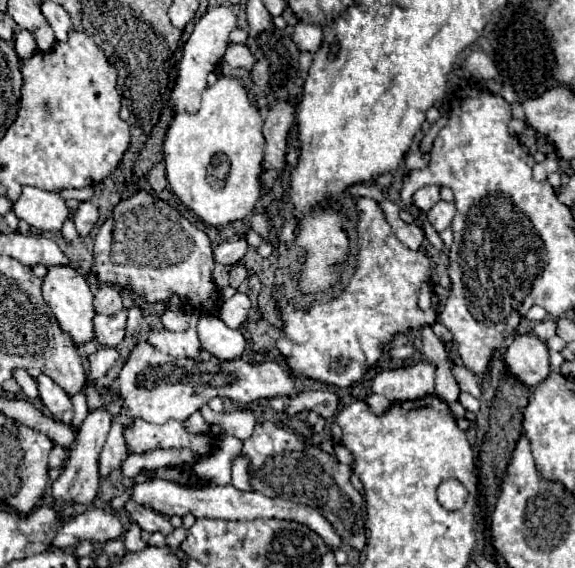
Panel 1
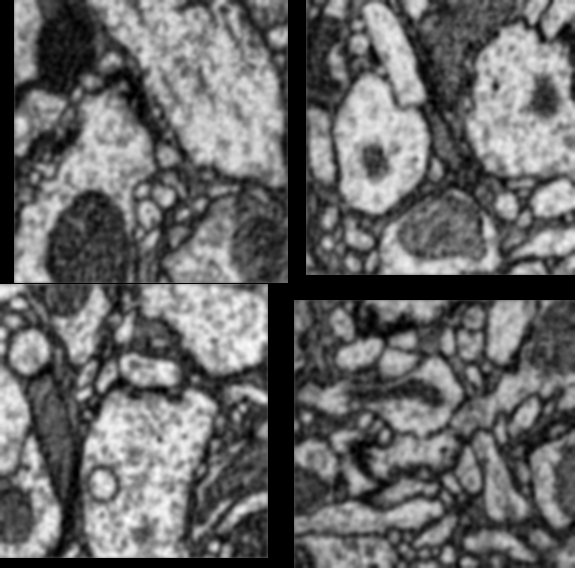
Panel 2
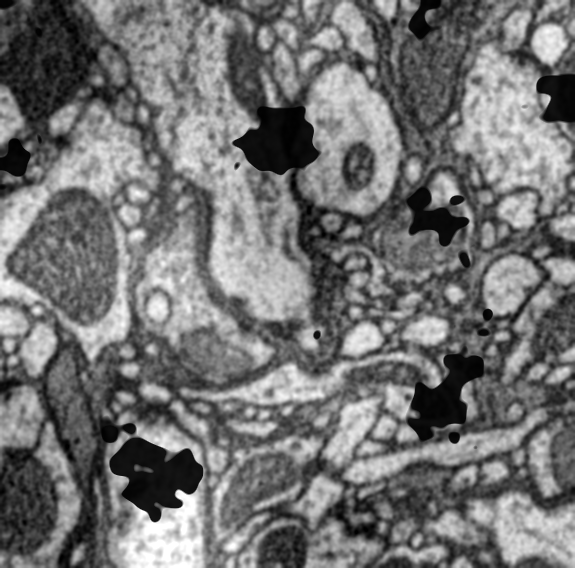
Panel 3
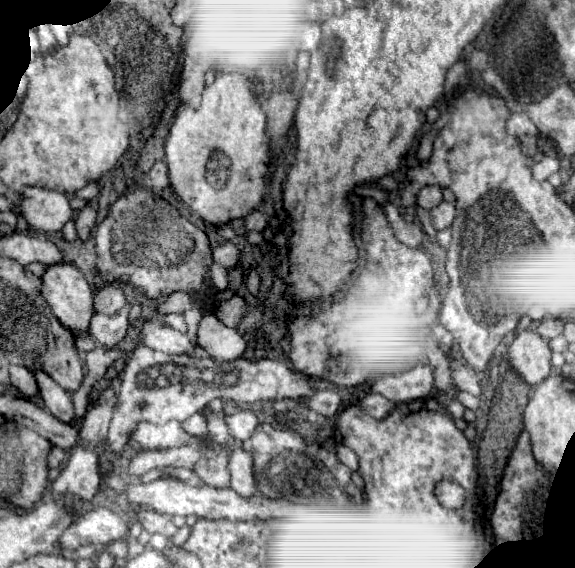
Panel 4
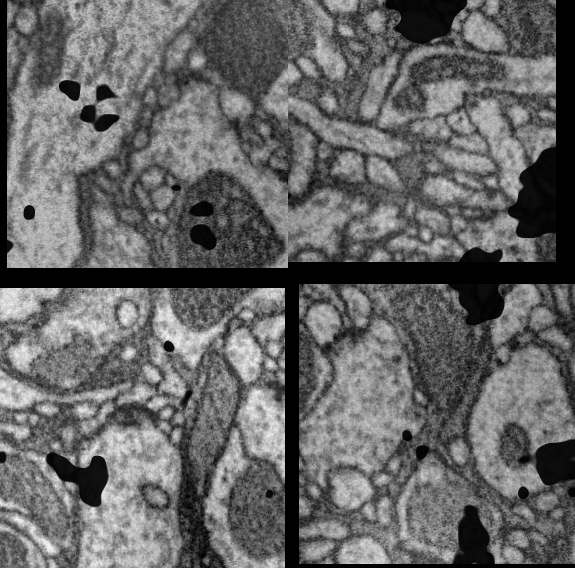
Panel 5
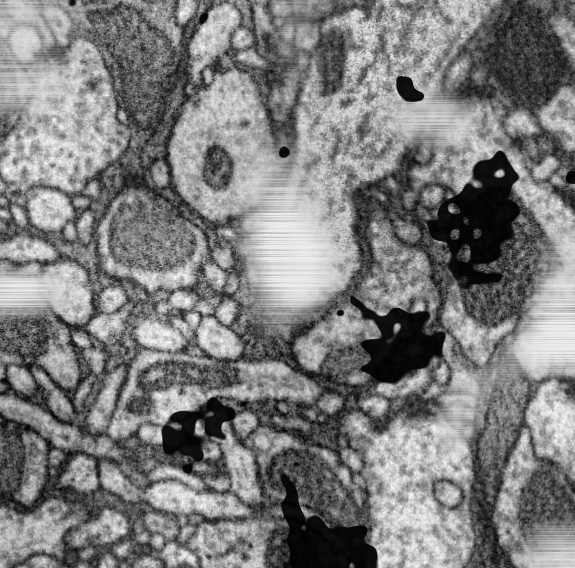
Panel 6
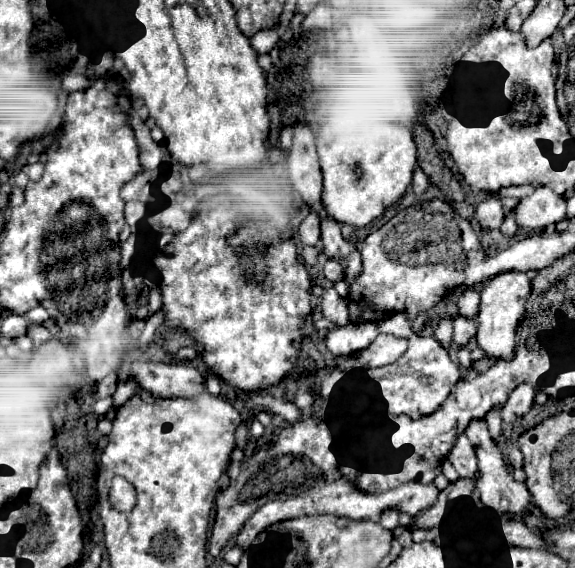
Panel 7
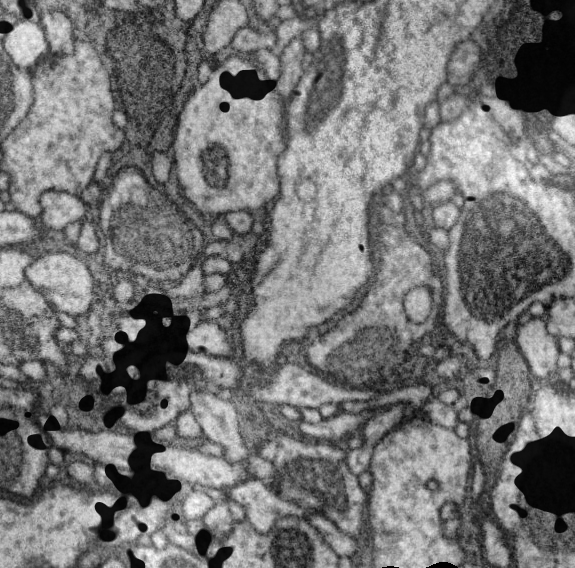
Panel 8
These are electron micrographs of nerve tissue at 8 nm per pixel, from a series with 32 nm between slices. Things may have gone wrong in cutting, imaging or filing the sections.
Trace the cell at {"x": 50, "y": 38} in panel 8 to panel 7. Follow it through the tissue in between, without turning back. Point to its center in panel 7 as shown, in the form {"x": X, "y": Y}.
{"x": 524, "y": 8}

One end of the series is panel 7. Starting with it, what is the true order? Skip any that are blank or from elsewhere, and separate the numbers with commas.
7, 2, 1, 4, 6, 5, 3, 8

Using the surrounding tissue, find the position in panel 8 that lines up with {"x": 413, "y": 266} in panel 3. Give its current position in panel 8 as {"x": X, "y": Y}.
{"x": 161, "y": 266}

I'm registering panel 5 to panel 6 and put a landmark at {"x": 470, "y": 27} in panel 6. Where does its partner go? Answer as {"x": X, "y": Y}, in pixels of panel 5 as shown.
{"x": 189, "y": 10}

